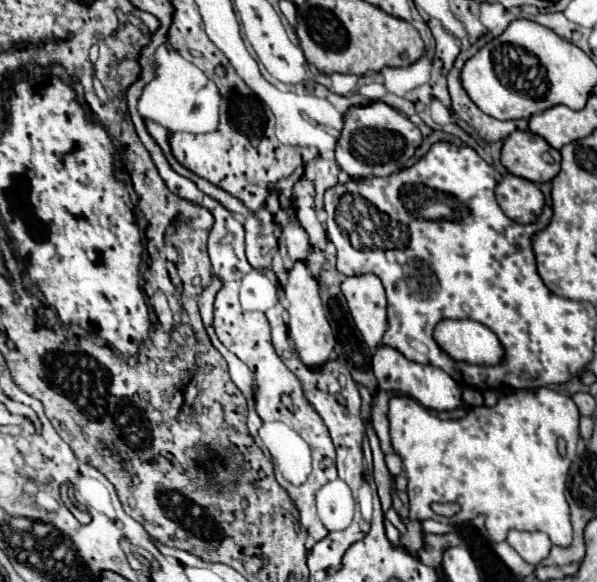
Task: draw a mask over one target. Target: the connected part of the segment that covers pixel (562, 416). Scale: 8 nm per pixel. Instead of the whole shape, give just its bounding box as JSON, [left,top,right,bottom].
[388,389,578,547]

